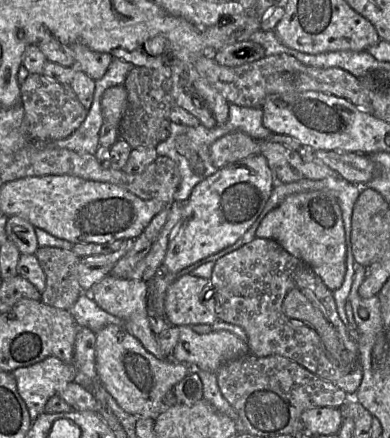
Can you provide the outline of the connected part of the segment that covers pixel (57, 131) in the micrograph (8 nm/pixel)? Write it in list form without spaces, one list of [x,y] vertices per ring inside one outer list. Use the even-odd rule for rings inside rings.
[[[29,74],[20,84],[21,105],[24,108],[26,133],[33,142],[64,139],[73,133],[86,118],[86,109],[70,84],[62,84],[43,74]]]

